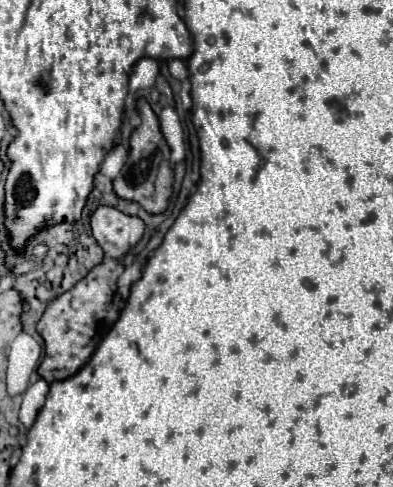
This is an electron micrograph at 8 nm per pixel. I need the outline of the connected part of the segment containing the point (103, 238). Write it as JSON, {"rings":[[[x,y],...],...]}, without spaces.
{"rings":[[[98,206],[96,212],[92,214],[92,234],[104,250],[104,262],[102,264],[104,266],[122,266],[122,270],[124,270],[124,256],[130,252],[130,248],[134,244],[138,244],[142,240],[144,224],[140,222],[140,218],[128,216],[128,214],[116,210],[112,206]]]}

